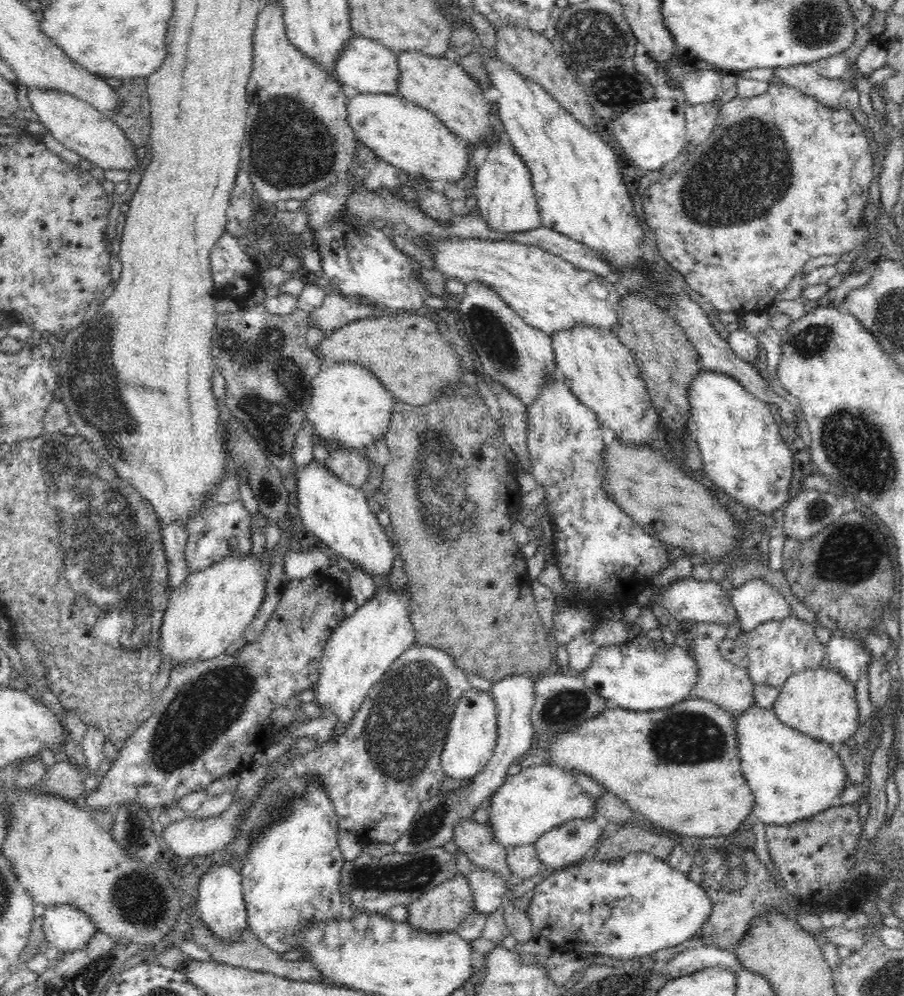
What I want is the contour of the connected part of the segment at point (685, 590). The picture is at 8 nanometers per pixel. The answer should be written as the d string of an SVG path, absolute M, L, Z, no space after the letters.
M686 578L686 580L676 580L672 584L668 584L666 588L659 591L661 598L659 604L668 609L673 619L678 621L694 620L694 622L705 623L726 623L731 626L739 620L736 617L737 611L731 603L730 593L722 590L721 586L712 579L708 582L701 582L696 578Z

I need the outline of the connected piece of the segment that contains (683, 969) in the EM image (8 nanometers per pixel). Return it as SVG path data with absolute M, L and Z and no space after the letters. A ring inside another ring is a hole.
M701 943L692 949L679 952L661 966L662 972L660 973L666 975L668 980L710 968L710 966L733 970L736 973L743 969L733 949L720 949Z

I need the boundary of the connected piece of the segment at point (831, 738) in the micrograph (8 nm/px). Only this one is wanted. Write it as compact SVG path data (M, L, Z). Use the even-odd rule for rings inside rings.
M833 667L794 673L781 686L772 706L776 716L790 728L836 747L859 729L856 689Z

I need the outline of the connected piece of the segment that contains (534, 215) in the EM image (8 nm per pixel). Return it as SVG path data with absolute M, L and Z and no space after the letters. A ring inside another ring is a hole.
M504 139L488 145L484 164L475 174L475 197L480 216L494 231L521 233L543 226L530 171L514 146Z

